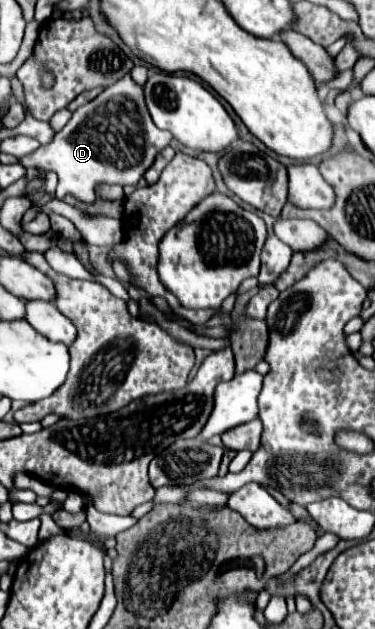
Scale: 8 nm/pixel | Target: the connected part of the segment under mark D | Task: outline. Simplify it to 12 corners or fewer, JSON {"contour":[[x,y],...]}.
{"contour":[[130,74],[20,158],[56,198],[136,186],[174,136]]}

